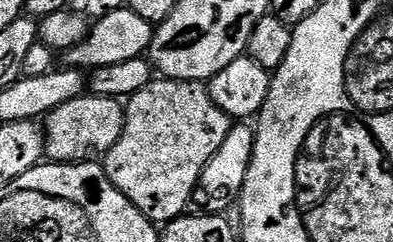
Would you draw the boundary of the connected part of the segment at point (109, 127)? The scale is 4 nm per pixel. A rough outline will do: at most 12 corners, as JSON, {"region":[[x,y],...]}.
{"region":[[83,93],[44,116],[45,158],[105,156],[124,129],[119,100]]}

